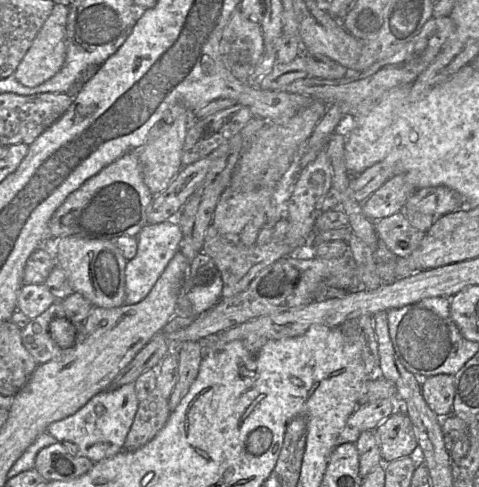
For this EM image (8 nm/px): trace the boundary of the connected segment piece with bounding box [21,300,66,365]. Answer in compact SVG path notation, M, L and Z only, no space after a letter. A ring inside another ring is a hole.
M62 300L53 303L21 329L22 343L38 365L60 358L63 354L63 349L54 342L49 331L50 323L58 317L66 317Z

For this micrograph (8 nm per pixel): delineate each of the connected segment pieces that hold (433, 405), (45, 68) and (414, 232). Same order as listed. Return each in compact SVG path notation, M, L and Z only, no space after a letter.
M439 374L422 379L422 394L431 410L441 419L453 414L455 376Z
M55 4L49 17L18 64L14 76L27 87L38 86L53 77L66 55L66 22L69 8Z
M403 210L372 222L378 238L397 257L409 256L426 234L410 224Z

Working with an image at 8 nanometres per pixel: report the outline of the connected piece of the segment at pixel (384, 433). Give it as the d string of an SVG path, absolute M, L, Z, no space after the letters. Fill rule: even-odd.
M405 411L390 415L376 427L374 433L383 463L418 454L414 428Z

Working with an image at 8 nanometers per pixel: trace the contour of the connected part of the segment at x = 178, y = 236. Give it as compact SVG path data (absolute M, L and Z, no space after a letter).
M167 220L158 224L147 224L140 231L137 237L137 254L126 265L125 304L139 303L150 293L169 262L179 250L182 238L182 230L176 220Z

